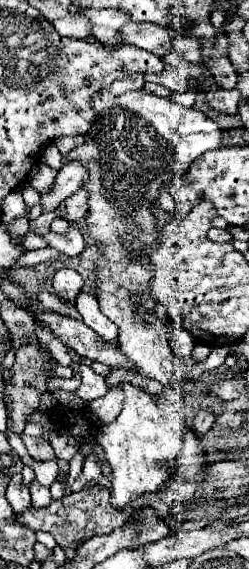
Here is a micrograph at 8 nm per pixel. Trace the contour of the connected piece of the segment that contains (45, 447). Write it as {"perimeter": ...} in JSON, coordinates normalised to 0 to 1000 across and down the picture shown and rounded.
{"perimeter":[[[88,763],[88,777],[96,777],[96,784],[104,784],[104,791],[129,805],[161,805],[169,812],[201,808],[201,805],[225,805],[209,784],[177,770],[129,770],[129,766]]]}

